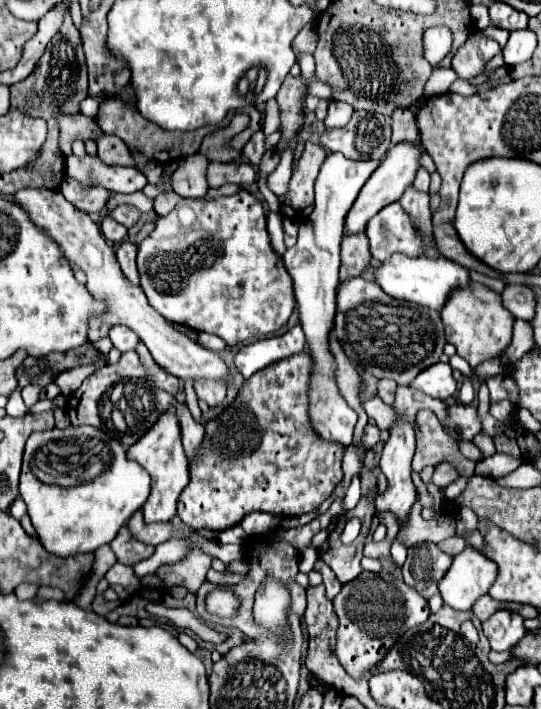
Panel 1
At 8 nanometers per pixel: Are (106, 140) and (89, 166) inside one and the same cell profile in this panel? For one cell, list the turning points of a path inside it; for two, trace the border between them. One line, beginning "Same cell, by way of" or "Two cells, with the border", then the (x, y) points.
Two cells, with the border (97, 156), (99, 157), (99, 159), (101, 159), (101, 161), (103, 161), (103, 163), (109, 166), (135, 166)

